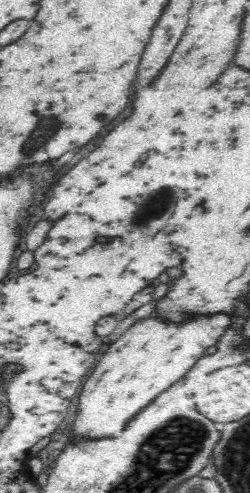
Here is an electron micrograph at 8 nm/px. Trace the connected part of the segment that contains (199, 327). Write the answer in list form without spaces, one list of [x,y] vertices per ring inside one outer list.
[[[210,315],[210,317],[190,317],[184,323],[170,323],[160,317],[148,317],[136,321],[118,341],[114,341],[108,351],[98,359],[98,365],[86,379],[80,393],[80,405],[78,405],[77,416],[74,420],[72,431],[75,439],[80,437],[116,437],[124,429],[126,421],[132,419],[142,407],[146,407],[152,402],[156,395],[160,395],[164,389],[174,385],[179,379],[184,377],[188,369],[202,357],[204,349],[212,347],[218,343],[218,339],[224,335],[226,329],[230,329],[234,315]]]

